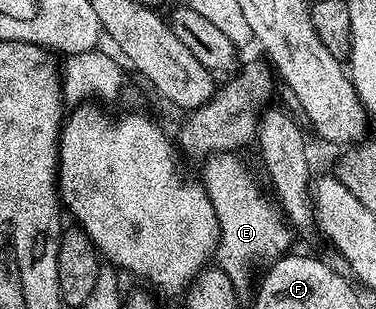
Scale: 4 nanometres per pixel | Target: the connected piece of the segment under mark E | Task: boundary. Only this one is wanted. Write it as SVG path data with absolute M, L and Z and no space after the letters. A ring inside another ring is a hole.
M218 154L215 155L215 162L216 171L212 174L212 183L209 181L206 186L220 225L220 244L216 248L214 258L226 276L235 284L240 284L247 276L251 262L256 262L259 258L275 260L289 253L291 246L288 245L292 240L288 236L289 227L281 211L273 205L270 198L268 203L267 196L252 179L251 172L236 156Z

